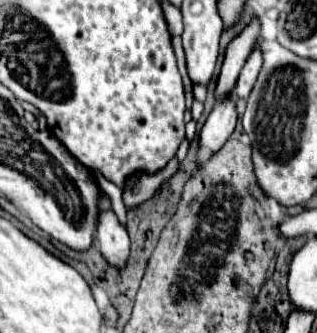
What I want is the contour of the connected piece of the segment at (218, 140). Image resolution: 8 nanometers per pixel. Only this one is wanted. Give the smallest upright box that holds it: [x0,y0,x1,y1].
[198,98,236,154]

